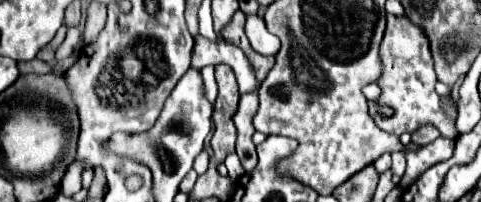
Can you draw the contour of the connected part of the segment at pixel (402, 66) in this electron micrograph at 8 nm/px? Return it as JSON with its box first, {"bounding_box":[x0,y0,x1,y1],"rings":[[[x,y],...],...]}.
{"bounding_box":[375,16,457,138],"rings":[[[387,16],[387,30],[381,42],[379,56],[383,60],[383,72],[377,80],[381,96],[375,102],[379,106],[391,108],[393,114],[391,116],[377,114],[375,124],[389,134],[415,132],[415,128],[423,124],[433,124],[441,132],[441,136],[457,138],[455,122],[447,118],[447,114],[441,108],[441,96],[435,92],[437,78],[433,70],[433,58],[429,52],[429,40],[425,38],[423,30],[411,24],[411,20],[407,18]]]}

